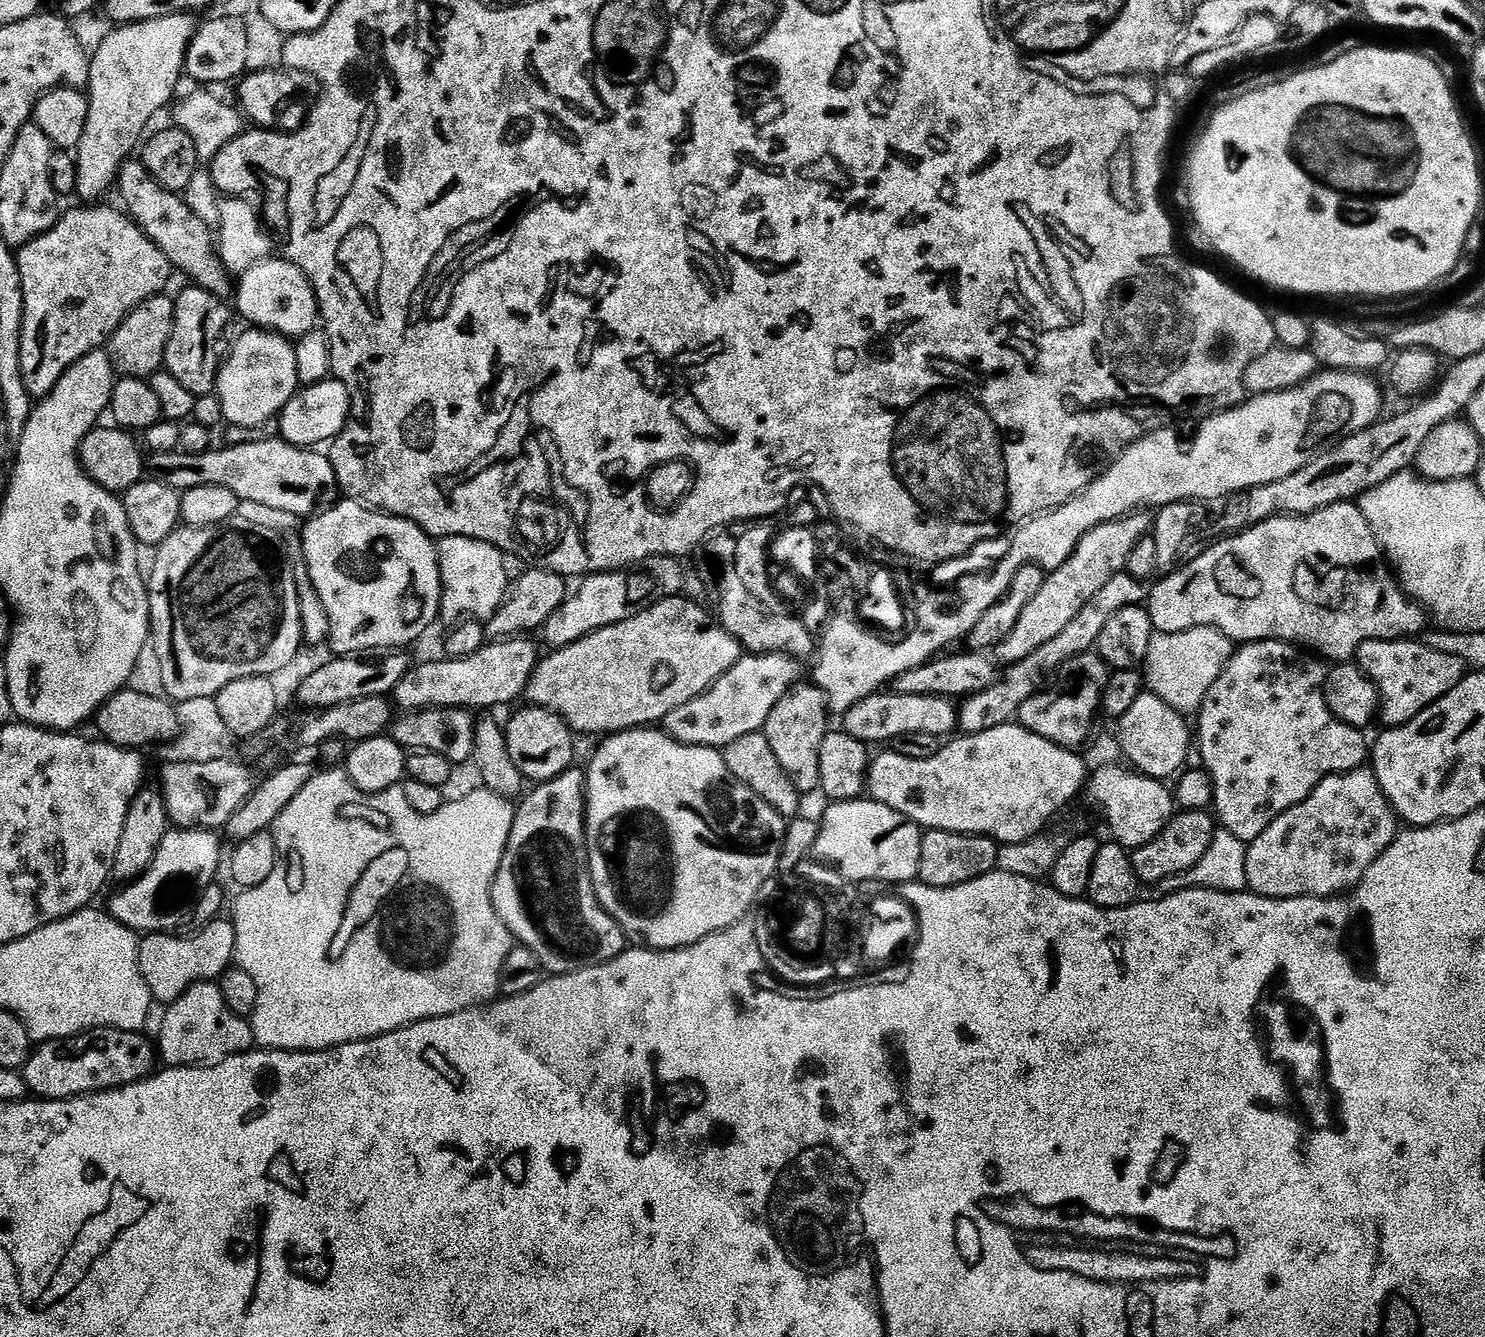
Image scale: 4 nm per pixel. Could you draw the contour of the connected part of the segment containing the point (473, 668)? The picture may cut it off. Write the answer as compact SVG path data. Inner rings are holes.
M505 638L485 643L482 650L470 654L470 658L453 660L439 658L425 664L409 667L408 673L398 682L394 704L404 712L420 712L424 708L466 708L496 710L528 691L528 684L536 672L538 655L532 638Z

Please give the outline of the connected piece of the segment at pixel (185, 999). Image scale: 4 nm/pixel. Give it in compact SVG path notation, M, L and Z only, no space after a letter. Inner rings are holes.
M205 982L190 986L182 998L167 1005L165 1012L168 1013L160 1024L158 1056L167 1067L194 1068L218 1064L231 1056L253 1051L256 1044L251 1023L226 1006L219 983Z

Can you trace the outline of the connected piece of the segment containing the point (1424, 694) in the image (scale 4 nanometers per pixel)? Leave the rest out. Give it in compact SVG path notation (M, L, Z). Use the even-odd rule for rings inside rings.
M1401 638L1399 640L1367 640L1354 657L1355 663L1374 682L1374 686L1380 695L1380 711L1378 713L1379 723L1384 723L1385 729L1397 728L1403 724L1409 724L1422 710L1426 710L1438 698L1450 694L1458 682L1462 682L1466 675L1465 661L1449 652L1430 650L1427 643L1416 638Z

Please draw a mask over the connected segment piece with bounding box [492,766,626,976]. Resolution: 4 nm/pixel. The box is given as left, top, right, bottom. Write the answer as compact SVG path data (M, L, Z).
M573 766L558 778L535 785L532 793L519 801L510 842L502 866L492 883L492 905L510 930L516 944L524 944L542 962L545 973L565 976L567 972L586 970L617 960L626 950L626 933L614 917L598 902L590 878L588 843L586 842L586 776Z

